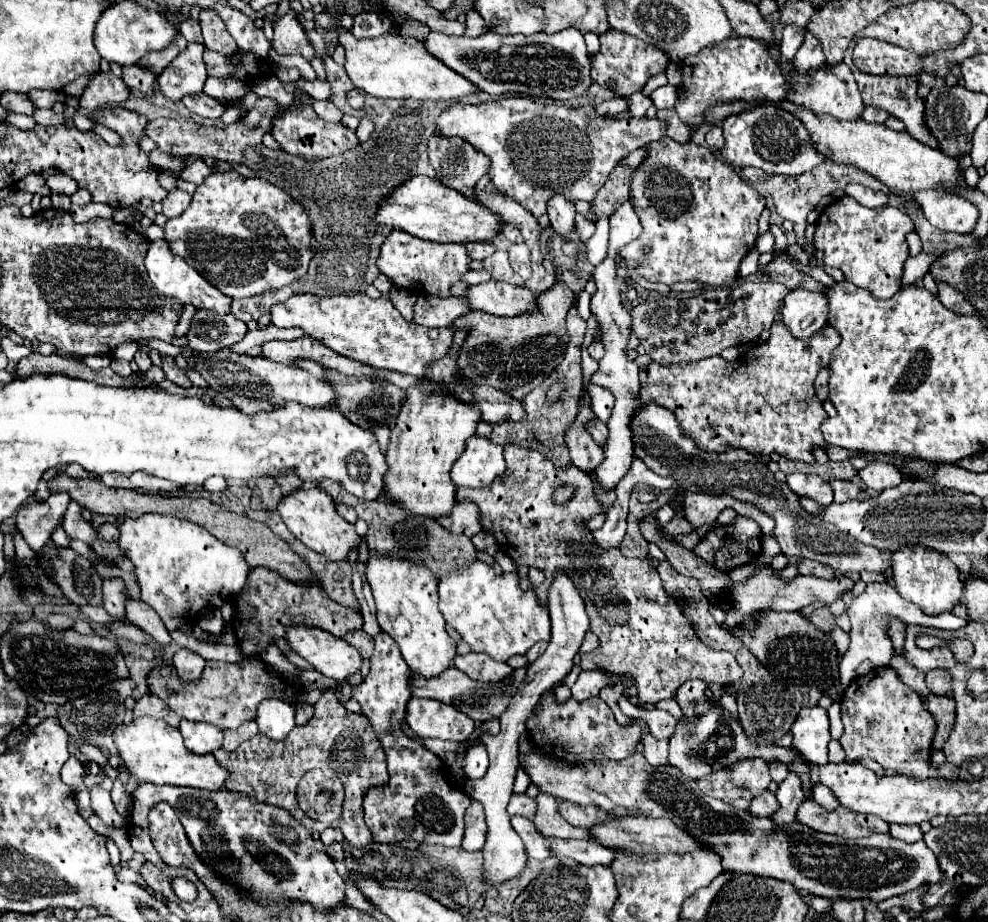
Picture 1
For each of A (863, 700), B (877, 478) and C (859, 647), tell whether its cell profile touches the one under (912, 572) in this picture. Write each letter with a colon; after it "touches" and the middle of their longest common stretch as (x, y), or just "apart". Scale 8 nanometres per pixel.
A: apart
B: apart
C: touches (917, 605)

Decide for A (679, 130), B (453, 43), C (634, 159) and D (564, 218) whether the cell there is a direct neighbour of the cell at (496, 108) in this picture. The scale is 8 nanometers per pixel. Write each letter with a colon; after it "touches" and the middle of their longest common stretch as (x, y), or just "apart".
A: touches (662, 122)
B: touches (528, 96)
C: touches (632, 151)
D: touches (559, 195)

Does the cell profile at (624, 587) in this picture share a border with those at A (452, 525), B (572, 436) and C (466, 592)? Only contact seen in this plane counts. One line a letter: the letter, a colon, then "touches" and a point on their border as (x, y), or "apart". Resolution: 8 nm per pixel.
A: touches (476, 508)
B: touches (578, 467)
C: touches (519, 584)

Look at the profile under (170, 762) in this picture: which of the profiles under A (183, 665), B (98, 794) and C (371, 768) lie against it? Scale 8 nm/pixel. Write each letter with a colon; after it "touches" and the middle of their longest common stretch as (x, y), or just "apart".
A: apart
B: apart
C: touches (224, 768)

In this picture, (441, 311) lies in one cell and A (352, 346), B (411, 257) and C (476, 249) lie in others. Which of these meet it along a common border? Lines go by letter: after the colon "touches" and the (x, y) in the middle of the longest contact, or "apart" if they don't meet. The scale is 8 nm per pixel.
A: touches (431, 327)
B: touches (435, 295)
C: apart

